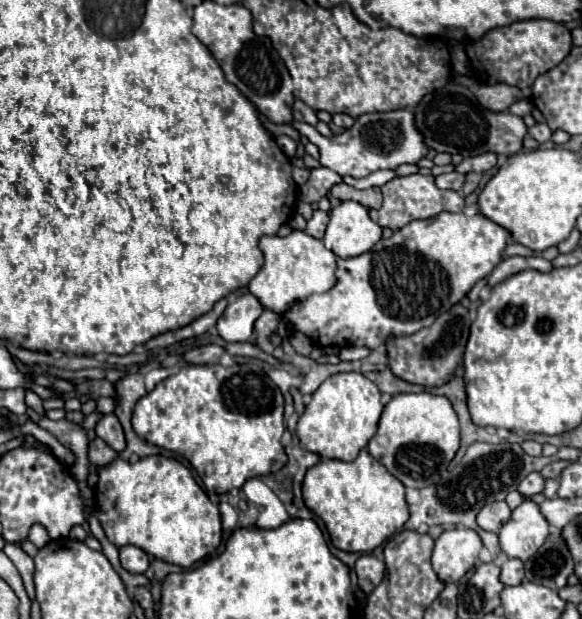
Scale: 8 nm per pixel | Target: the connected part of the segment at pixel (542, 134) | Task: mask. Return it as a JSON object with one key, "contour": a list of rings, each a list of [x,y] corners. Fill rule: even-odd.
{"contour":[[[539,123],[529,129],[529,137],[533,137],[537,143],[547,143],[549,141],[549,127],[545,127],[545,123]]]}

